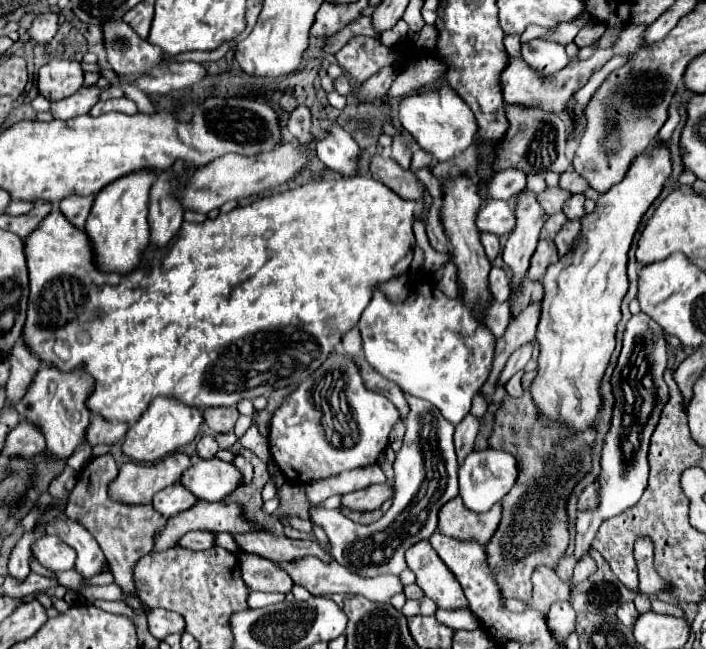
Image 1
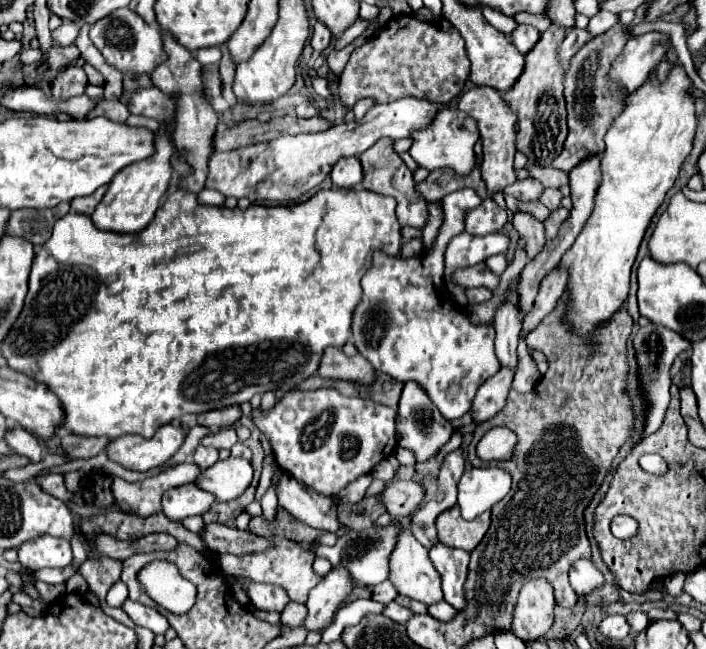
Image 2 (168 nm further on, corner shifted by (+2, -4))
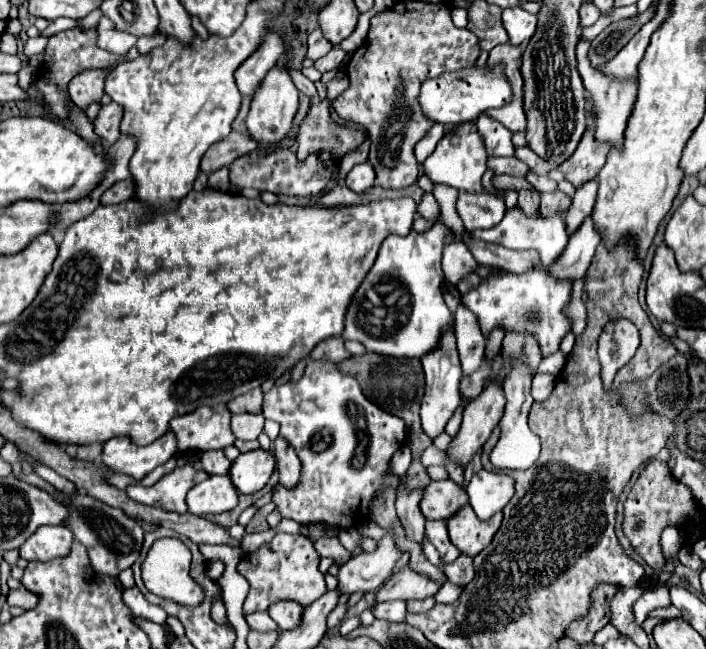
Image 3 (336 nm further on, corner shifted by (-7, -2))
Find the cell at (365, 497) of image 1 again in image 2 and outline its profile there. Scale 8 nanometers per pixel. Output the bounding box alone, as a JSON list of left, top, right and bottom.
[381,480,425,518]

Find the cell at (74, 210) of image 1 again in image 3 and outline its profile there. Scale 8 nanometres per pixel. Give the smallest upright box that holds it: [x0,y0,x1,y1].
[100,180,134,204]

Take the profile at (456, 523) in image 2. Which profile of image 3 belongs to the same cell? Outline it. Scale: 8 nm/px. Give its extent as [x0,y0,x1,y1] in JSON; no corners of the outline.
[446,506,502,556]

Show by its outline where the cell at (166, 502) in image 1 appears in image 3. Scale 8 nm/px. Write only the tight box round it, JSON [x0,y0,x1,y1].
[188,476,238,516]

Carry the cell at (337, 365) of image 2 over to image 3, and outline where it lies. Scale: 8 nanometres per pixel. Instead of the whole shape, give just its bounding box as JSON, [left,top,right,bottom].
[310,336,350,362]

